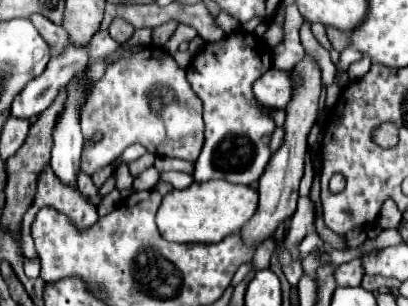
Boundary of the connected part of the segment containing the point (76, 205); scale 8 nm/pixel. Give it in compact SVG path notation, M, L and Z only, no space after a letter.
M47 167L37 183L37 195L33 205L29 207L29 211L23 217L23 225L21 225L21 237L23 237L23 255L27 259L37 259L37 251L33 251L33 237L31 237L31 223L37 215L39 209L43 207L53 207L55 211L61 211L63 215L67 215L67 219L81 231L89 229L91 225L97 223L99 215L97 215L97 207L93 203L89 203L87 199L83 199L83 195L79 191L73 191L71 187L61 185L61 181L53 175L51 167Z

